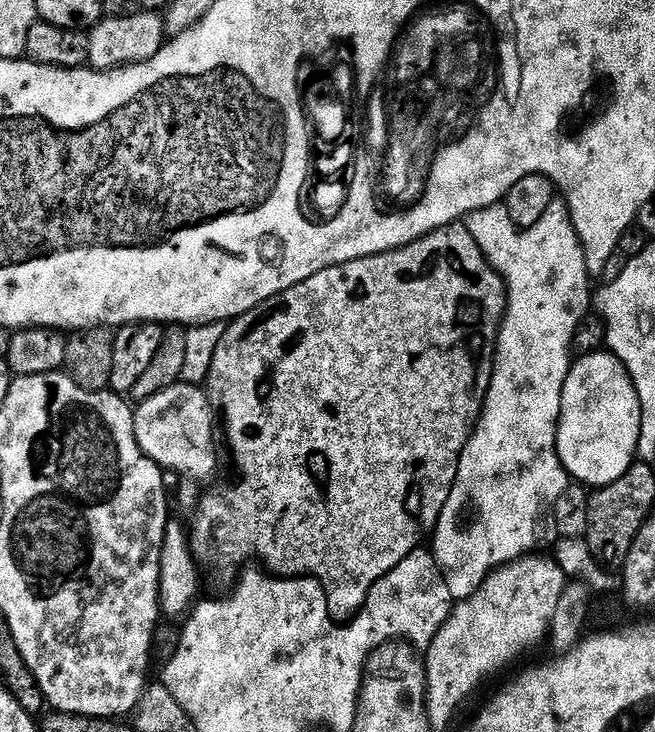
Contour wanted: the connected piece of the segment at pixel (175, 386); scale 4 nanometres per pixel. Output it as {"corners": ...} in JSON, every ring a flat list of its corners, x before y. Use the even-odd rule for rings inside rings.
{"corners":[[174,380,170,387,166,387,164,391,154,394,144,403,137,405,133,411,135,441,138,442,139,449,158,468,166,472,174,470,182,477,180,484,183,492,178,498,184,504,197,505,200,486,210,481,218,470,214,440,214,414,216,415,216,410,207,391,203,387,190,385,181,380]]}

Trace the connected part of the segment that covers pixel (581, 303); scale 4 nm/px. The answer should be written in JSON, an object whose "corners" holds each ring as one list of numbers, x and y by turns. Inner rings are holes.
{"corners":[[554,202,536,224,521,230,512,220,507,207,484,209,484,216,476,216,476,244,485,260,498,273,506,289,506,311,496,340,496,358,488,400,495,396,548,396,550,404,561,400,568,369,574,363,572,343,576,331,588,312,588,279,590,273,580,237,572,226,565,205]]}

